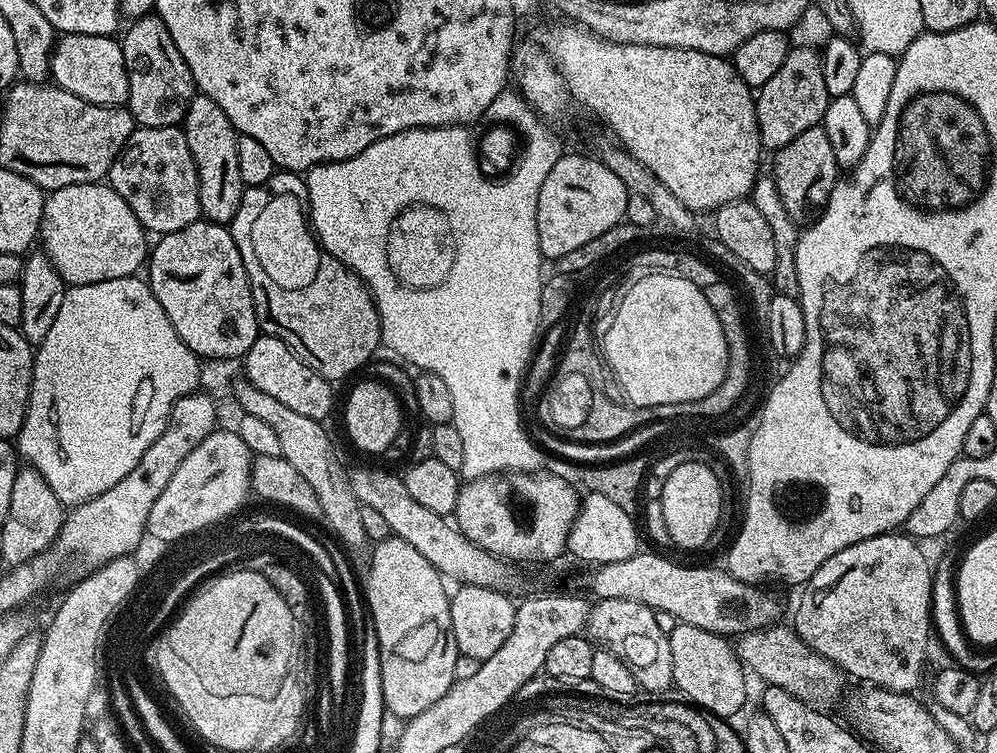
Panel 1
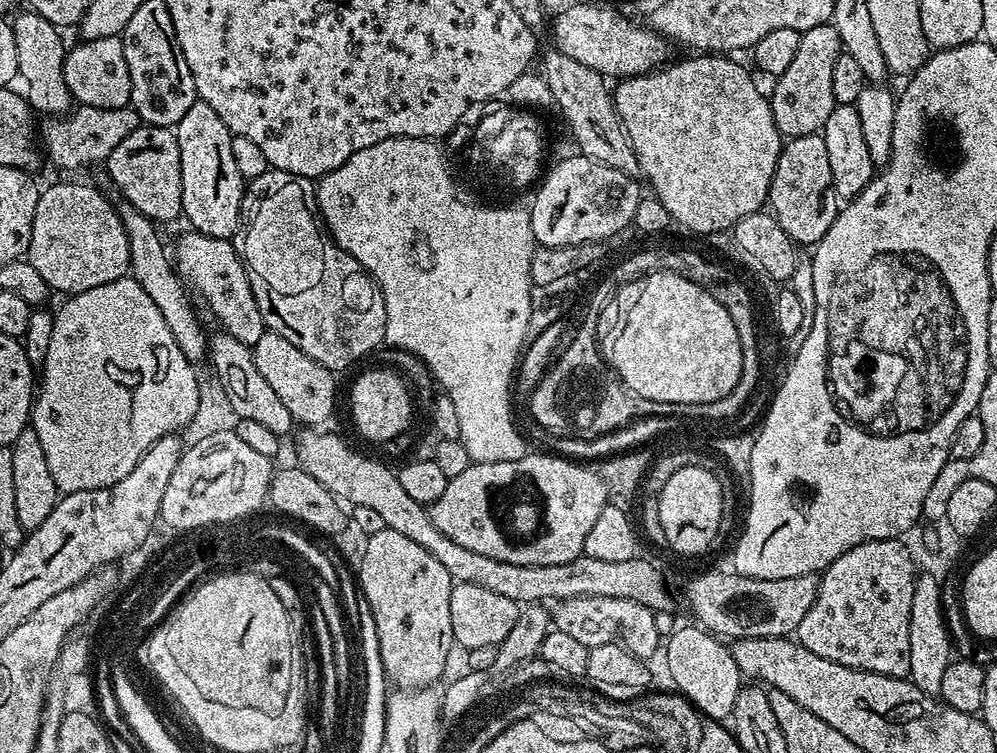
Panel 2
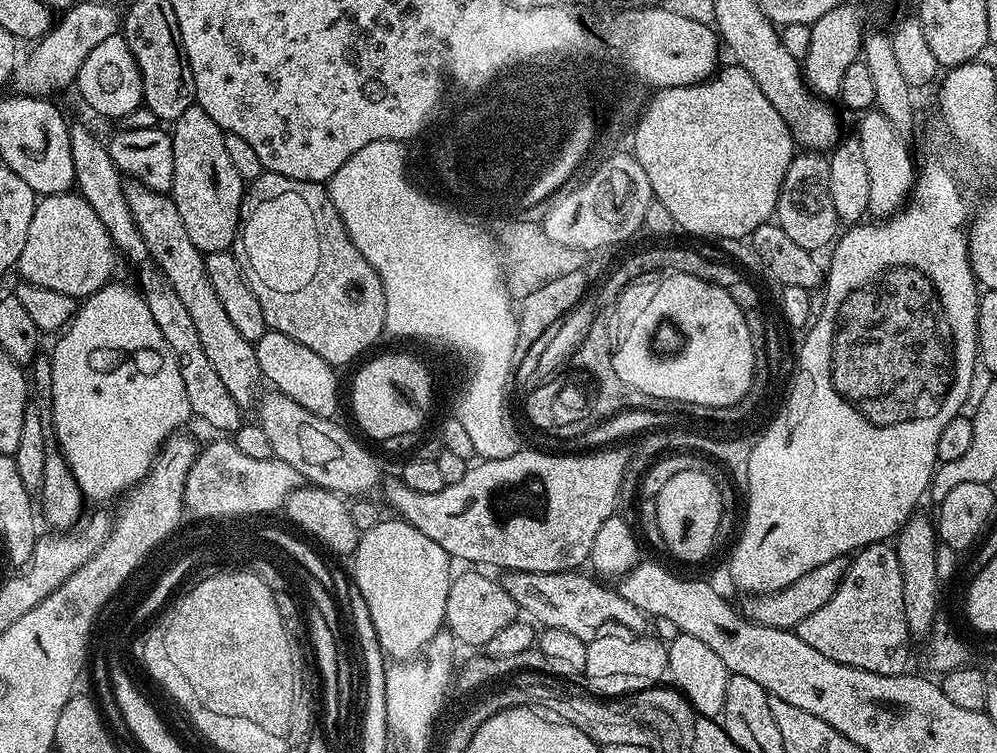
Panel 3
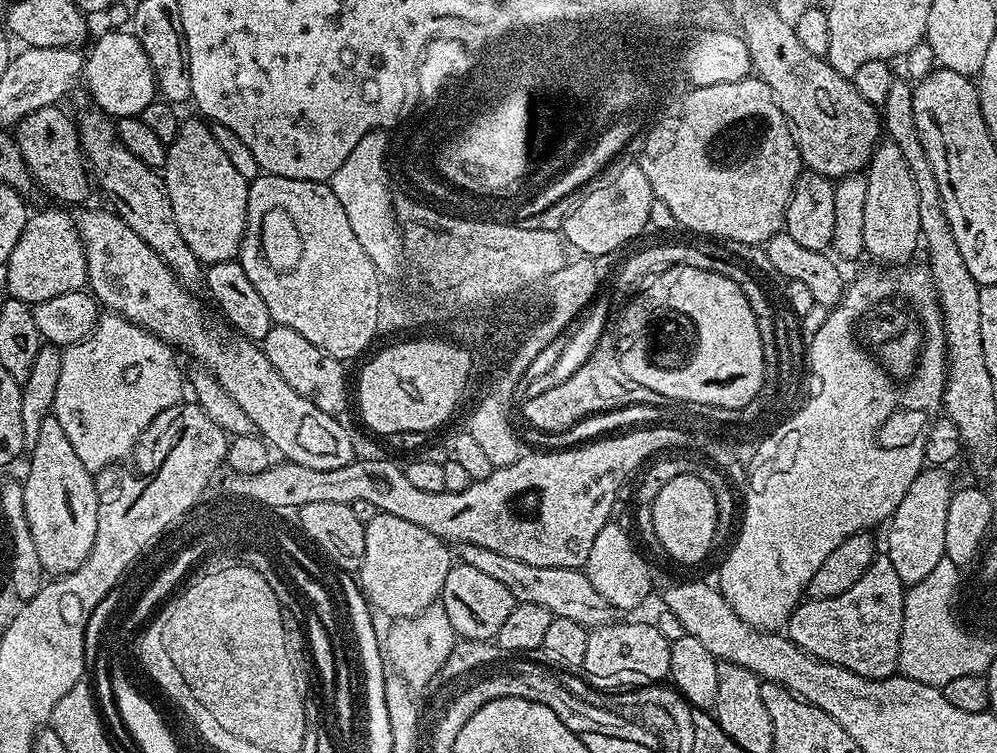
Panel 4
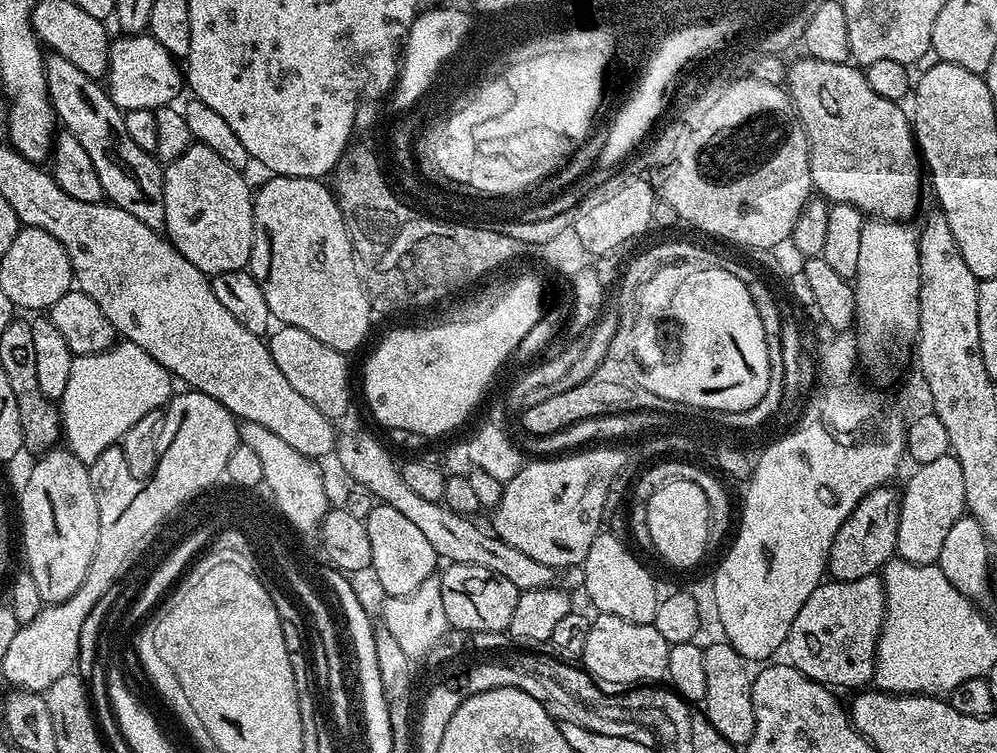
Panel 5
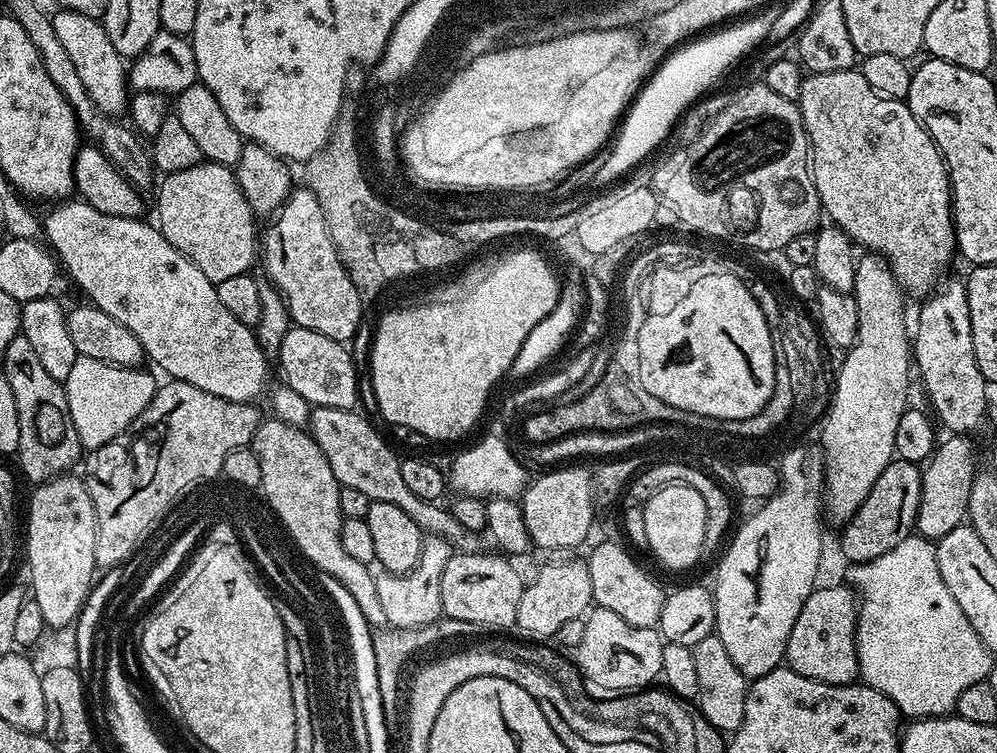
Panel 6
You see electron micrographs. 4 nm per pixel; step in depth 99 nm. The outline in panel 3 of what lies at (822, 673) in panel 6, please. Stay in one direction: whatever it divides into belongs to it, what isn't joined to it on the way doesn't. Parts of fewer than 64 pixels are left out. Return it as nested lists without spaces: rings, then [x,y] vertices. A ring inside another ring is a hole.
[[[881,542],[868,544],[851,557],[848,573],[838,586],[834,598],[826,602],[826,606],[814,610],[810,618],[802,618],[795,629],[798,638],[806,642],[814,650],[826,654],[826,658],[834,658],[834,662],[854,666],[862,670],[870,670],[883,676],[902,676],[908,668],[908,642],[910,635],[906,622],[905,607],[902,602],[902,571],[899,570],[898,554],[891,543]]]

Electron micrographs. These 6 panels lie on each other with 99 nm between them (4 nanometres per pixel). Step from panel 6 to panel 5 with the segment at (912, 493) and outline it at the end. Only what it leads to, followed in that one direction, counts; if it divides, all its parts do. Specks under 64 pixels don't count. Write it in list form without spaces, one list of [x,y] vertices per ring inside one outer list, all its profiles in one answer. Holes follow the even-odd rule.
[[[892,486],[874,488],[860,500],[858,506],[842,522],[830,546],[827,571],[833,580],[857,580],[875,576],[897,555],[901,493]]]

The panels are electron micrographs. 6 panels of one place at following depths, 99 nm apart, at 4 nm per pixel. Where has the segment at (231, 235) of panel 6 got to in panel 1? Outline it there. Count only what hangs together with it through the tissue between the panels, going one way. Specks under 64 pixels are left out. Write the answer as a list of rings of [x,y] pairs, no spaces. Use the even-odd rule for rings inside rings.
[[[203,94],[193,95],[190,106],[186,110],[182,121],[186,146],[190,146],[190,154],[196,163],[196,173],[200,183],[200,210],[203,219],[212,220],[216,224],[227,225],[236,217],[236,211],[240,205],[240,199],[246,185],[242,182],[242,174],[238,174],[238,146],[234,142],[237,135],[236,127],[222,114],[222,106]]]

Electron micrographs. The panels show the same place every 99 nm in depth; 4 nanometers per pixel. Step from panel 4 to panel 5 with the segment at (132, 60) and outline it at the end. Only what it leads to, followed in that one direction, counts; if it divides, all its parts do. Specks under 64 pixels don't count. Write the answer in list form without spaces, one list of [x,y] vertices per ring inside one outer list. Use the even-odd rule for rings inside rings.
[[[120,34],[111,41],[108,54],[106,87],[108,96],[124,112],[162,108],[172,100],[182,88],[182,68],[177,61],[151,34]]]

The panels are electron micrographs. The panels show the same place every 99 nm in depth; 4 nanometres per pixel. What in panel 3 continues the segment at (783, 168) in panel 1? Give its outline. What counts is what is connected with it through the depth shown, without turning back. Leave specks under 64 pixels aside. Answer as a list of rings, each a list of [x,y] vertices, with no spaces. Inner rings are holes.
[[[804,150],[793,155],[780,187],[774,220],[797,246],[813,254],[819,253],[819,248],[827,249],[837,239],[838,221],[834,201],[830,199],[827,155],[816,150]]]

